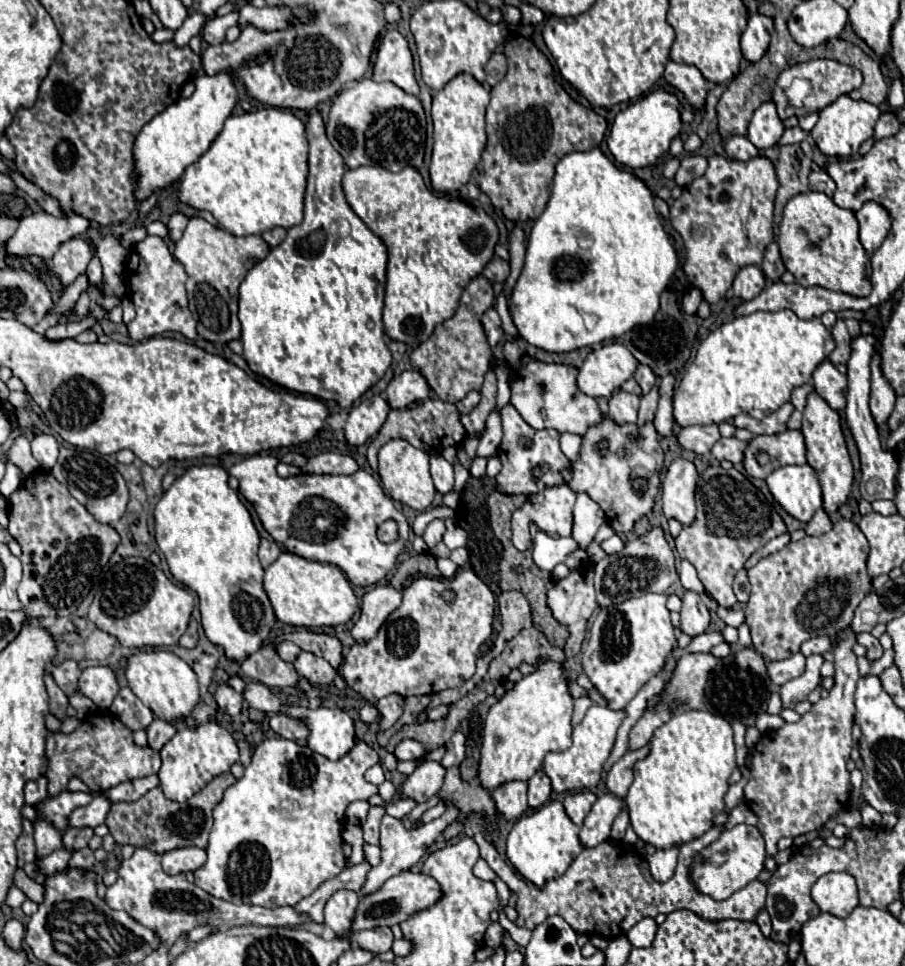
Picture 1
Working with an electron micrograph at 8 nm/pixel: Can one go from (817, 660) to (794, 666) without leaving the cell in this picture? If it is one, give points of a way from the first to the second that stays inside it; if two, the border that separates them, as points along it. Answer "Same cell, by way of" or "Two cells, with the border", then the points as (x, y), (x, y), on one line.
Two cells, with the border (778, 688), (785, 685), (787, 681), (791, 681), (791, 679), (795, 679), (795, 677), (803, 674), (806, 667), (806, 658)

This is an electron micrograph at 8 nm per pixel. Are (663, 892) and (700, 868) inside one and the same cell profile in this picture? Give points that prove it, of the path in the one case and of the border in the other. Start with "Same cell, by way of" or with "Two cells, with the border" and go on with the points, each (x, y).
Two cells, with the border (712, 843), (708, 847), (701, 849), (697, 854), (694, 854), (692, 863), (689, 865), (689, 879), (693, 883), (694, 888), (699, 893), (709, 896)

